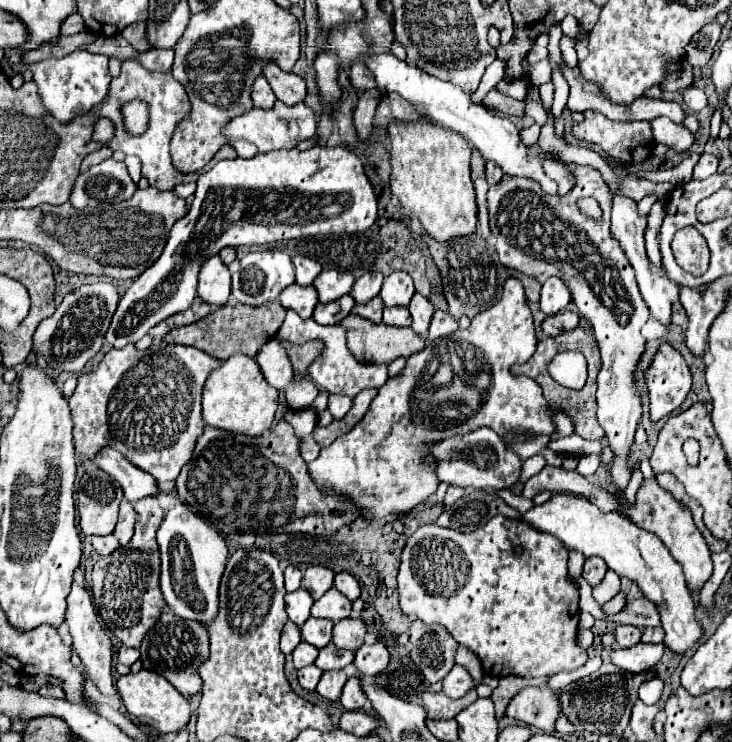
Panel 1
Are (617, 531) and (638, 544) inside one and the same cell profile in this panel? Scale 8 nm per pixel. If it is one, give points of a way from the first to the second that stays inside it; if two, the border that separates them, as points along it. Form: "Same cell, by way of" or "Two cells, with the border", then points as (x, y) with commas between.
Same cell, by way of (628, 537)

